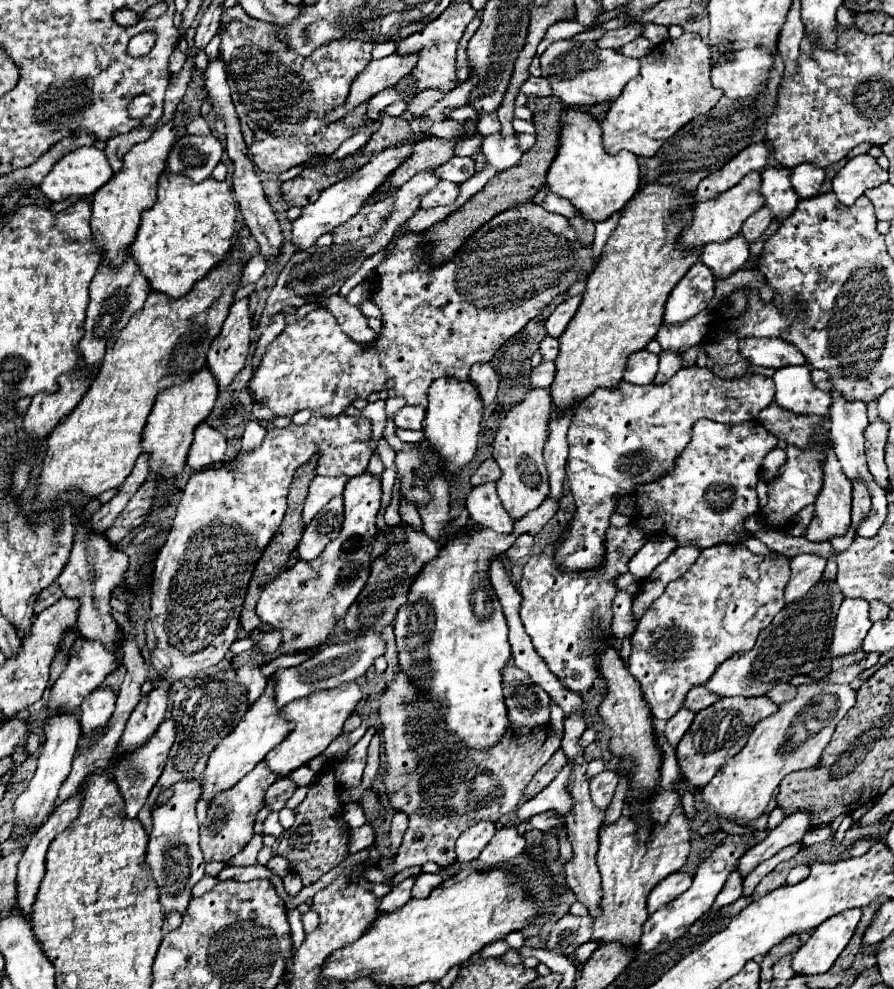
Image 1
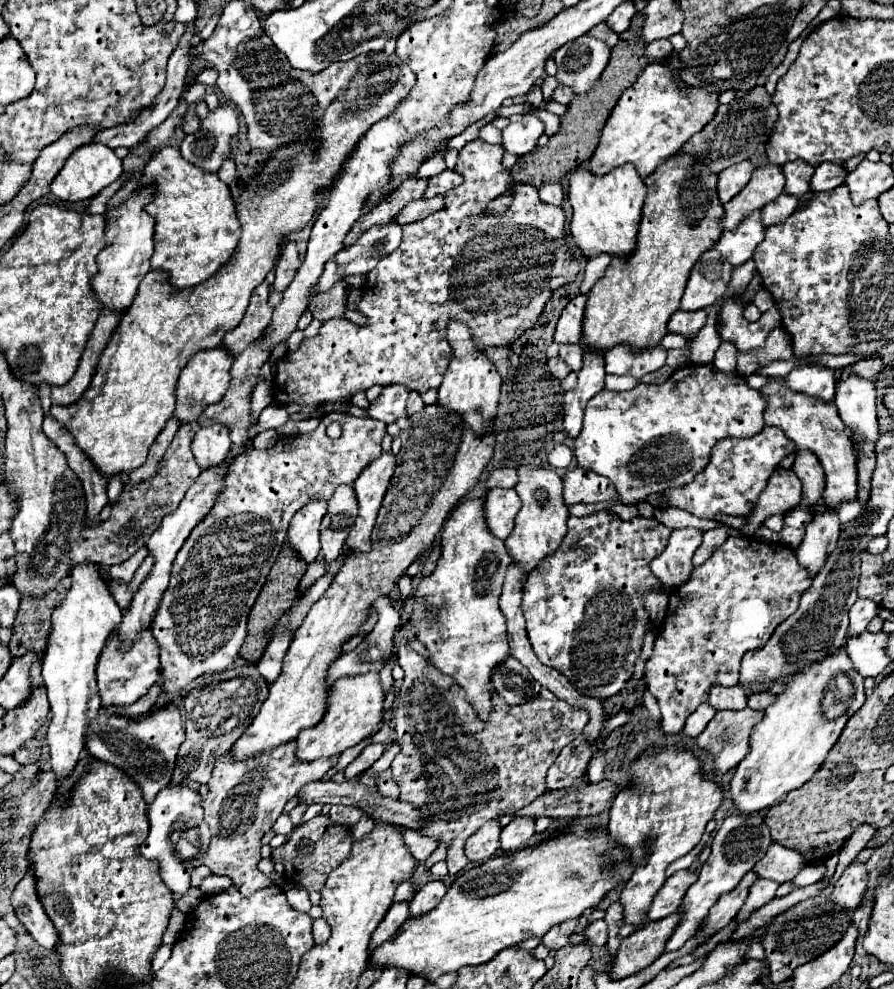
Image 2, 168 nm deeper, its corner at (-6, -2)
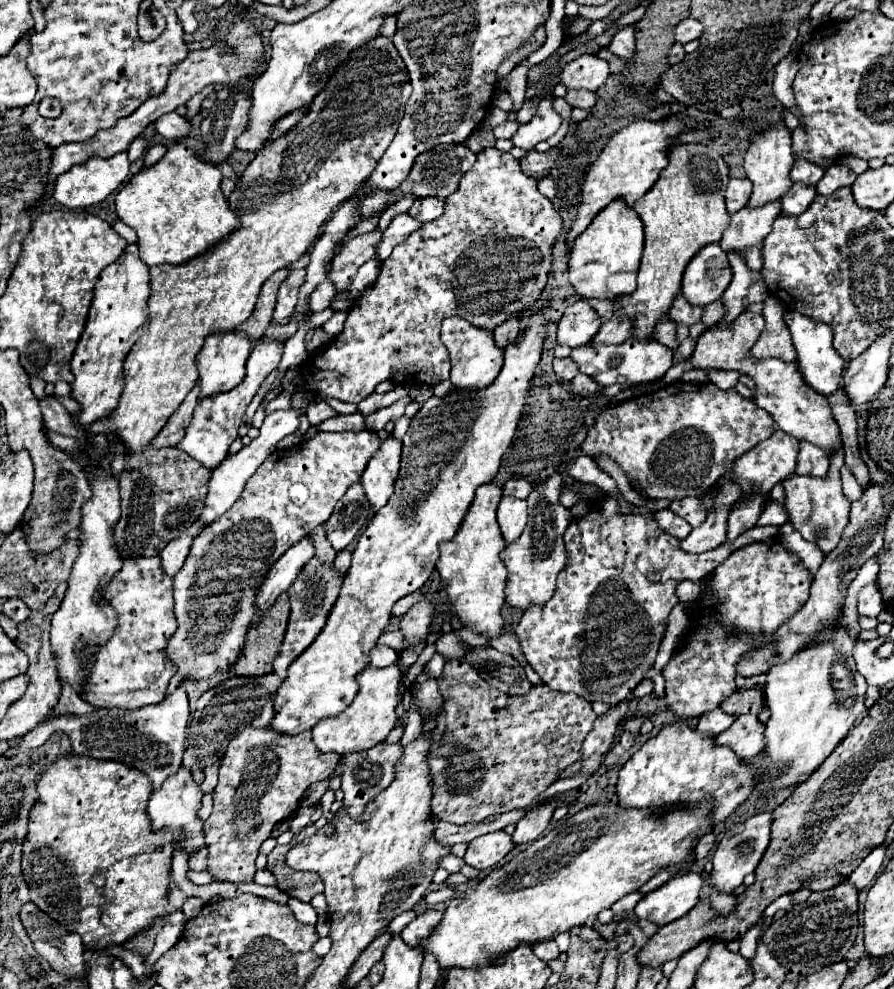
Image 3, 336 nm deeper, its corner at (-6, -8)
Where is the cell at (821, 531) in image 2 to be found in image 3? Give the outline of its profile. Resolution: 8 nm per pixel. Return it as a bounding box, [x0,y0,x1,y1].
[782,445,850,554]

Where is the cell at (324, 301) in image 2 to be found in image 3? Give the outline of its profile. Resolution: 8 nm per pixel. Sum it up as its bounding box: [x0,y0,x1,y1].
[310,278,336,312]

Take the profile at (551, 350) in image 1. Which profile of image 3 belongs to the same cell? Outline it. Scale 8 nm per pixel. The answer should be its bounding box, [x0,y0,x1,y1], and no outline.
[572,338,674,386]

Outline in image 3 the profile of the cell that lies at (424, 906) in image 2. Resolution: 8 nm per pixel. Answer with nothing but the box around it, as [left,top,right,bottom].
[402,910,442,948]

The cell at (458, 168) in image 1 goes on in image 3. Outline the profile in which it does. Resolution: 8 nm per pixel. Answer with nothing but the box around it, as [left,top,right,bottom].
[408,200,444,222]

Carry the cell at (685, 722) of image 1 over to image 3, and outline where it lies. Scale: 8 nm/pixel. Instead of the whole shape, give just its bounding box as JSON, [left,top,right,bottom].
[696,708,734,734]

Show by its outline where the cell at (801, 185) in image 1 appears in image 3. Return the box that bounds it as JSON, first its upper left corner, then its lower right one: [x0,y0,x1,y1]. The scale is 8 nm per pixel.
[816,164,856,196]

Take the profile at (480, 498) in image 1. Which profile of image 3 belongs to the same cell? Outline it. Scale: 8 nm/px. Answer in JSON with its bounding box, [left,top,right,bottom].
[498,496,528,544]

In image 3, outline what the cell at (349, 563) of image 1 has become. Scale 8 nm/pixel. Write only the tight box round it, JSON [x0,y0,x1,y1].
[360,434,402,512]

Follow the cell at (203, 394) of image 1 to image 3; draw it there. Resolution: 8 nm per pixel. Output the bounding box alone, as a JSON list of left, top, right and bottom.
[198,330,252,398]

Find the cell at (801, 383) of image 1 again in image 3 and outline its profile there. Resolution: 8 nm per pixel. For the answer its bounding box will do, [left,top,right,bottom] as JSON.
[784,312,844,396]

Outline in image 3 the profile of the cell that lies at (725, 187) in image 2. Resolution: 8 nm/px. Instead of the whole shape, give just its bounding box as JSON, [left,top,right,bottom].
[726,178,752,214]

